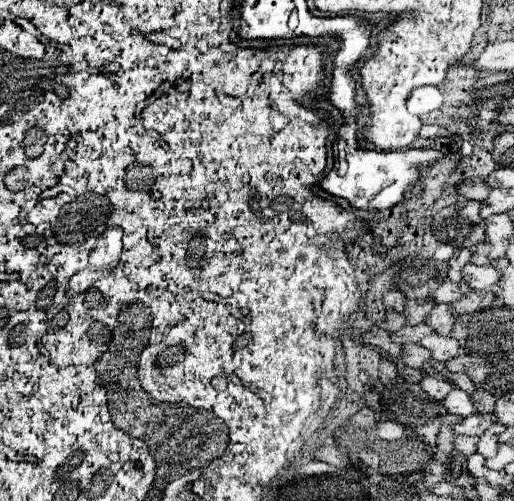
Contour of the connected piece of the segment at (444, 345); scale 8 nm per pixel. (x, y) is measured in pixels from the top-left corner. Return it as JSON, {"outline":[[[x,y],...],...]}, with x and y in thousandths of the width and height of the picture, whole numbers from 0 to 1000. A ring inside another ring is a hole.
{"outline":[[[840,665],[833,673],[821,673],[813,689],[825,693],[825,697],[833,697],[837,701],[837,713],[844,721],[860,721],[860,725],[872,721],[872,717],[879,717],[891,705],[891,681],[887,677],[856,673],[848,665]]]}

